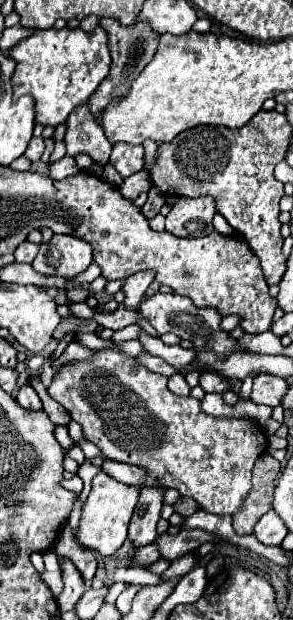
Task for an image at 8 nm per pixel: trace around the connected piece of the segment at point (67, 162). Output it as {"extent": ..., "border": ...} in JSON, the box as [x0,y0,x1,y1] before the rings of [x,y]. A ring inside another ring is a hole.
{"extent":[49,156,79,180],"border":[[[65,156],[59,162],[49,166],[49,176],[53,180],[65,180],[65,178],[75,176],[75,174],[79,174],[79,166],[75,164],[75,158],[71,158],[71,156]]]}

